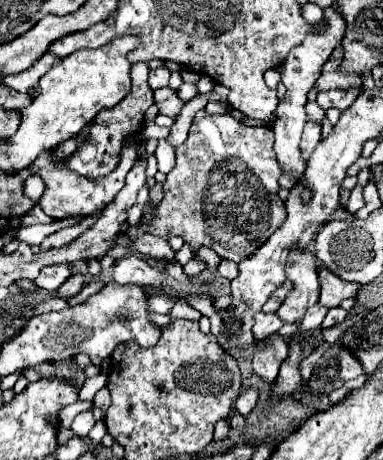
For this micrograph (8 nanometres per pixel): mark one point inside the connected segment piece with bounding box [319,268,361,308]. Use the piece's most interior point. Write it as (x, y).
(333, 291)

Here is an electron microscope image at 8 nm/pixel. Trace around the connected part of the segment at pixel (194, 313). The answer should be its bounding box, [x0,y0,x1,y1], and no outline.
[170,300,202,321]

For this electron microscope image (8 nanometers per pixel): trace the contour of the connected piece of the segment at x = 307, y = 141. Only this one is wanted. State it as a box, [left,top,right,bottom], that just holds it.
[301,120,321,158]

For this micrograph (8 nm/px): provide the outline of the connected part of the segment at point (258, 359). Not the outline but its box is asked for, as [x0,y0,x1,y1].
[253,334,287,382]

